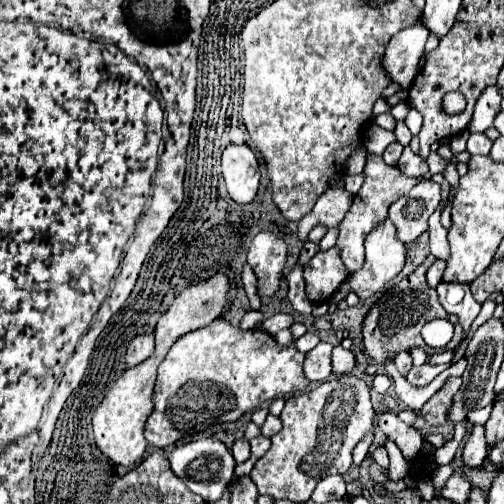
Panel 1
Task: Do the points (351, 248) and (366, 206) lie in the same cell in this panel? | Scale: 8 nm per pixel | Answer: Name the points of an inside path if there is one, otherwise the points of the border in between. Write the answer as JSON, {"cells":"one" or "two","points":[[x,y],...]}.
{"cells":"one","points":[[358,227]]}

